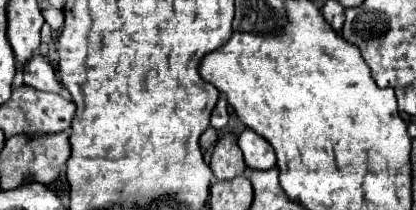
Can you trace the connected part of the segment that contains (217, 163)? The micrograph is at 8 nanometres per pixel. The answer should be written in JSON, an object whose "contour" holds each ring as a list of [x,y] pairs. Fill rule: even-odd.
{"contour":[[[226,133],[222,139],[216,141],[210,167],[218,181],[234,179],[234,177],[240,177],[246,173],[246,163],[242,159],[242,151],[232,133]]]}

